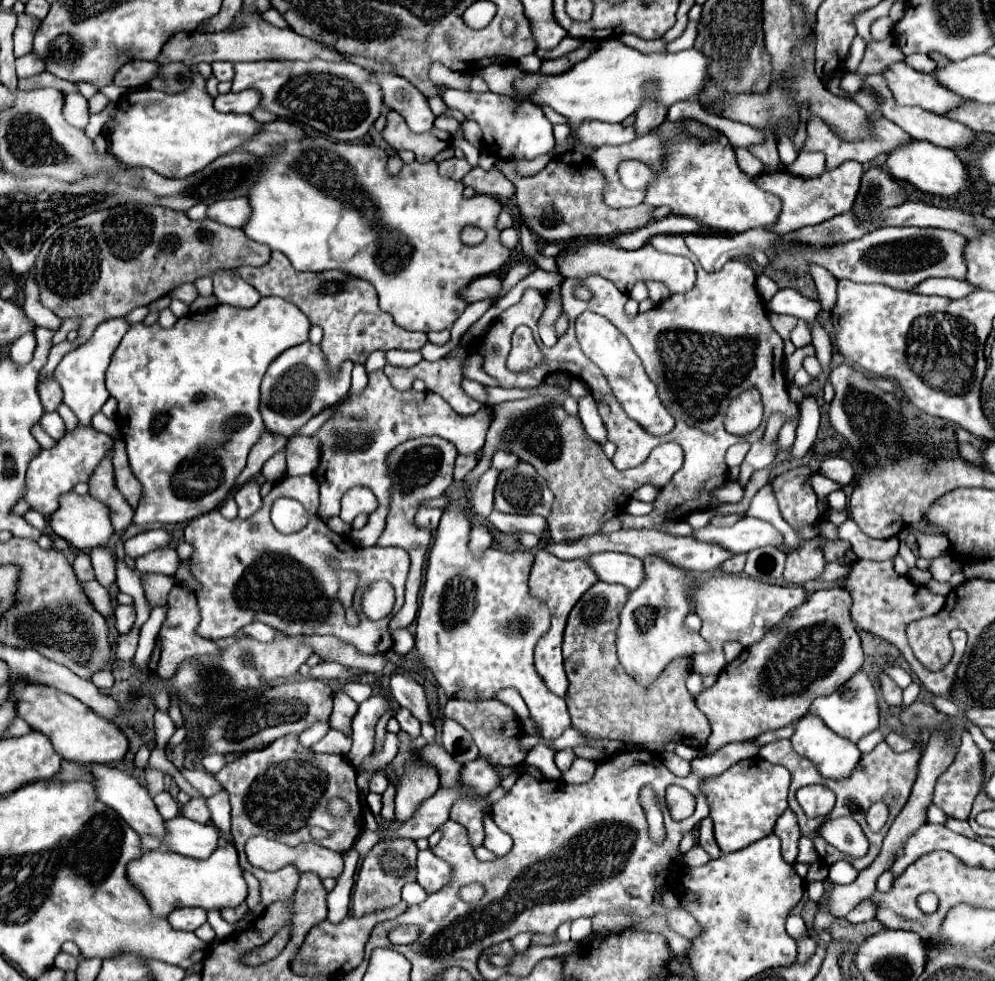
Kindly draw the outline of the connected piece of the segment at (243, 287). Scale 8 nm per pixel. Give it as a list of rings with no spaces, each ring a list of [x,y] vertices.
[[[230,269],[216,271],[212,279],[214,279],[214,295],[218,297],[220,303],[248,309],[260,301],[260,293]]]

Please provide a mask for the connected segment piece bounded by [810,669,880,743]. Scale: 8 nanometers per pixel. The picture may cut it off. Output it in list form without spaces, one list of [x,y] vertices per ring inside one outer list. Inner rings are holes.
[[[860,669],[852,679],[848,679],[848,683],[844,683],[842,687],[838,687],[834,693],[830,693],[826,697],[818,697],[812,703],[810,713],[818,715],[834,733],[838,733],[840,737],[846,737],[846,739],[850,739],[854,743],[862,735],[878,729],[878,719],[880,719],[876,689],[874,689],[870,677],[866,675],[864,669]]]

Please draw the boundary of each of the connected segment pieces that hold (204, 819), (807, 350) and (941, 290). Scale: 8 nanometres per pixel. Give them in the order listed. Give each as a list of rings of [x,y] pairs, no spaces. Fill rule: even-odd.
[[[190,799],[186,805],[182,805],[180,815],[188,817],[196,823],[208,823],[210,821],[210,811],[208,811],[204,799]]]
[[[806,345],[806,347],[798,349],[798,353],[794,353],[792,357],[788,357],[788,359],[786,359],[786,375],[788,375],[790,379],[794,377],[796,369],[800,369],[800,367],[802,367],[802,359],[804,359],[806,355],[814,355],[814,347],[812,347],[812,345]]]
[[[928,279],[920,283],[914,291],[922,295],[940,295],[948,299],[962,299],[976,291],[978,287],[970,285],[968,281],[956,281],[956,279]]]

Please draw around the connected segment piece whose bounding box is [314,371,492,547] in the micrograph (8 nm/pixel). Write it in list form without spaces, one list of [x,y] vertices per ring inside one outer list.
[[[384,371],[368,373],[368,385],[364,391],[340,403],[334,415],[314,433],[320,445],[320,465],[314,473],[314,479],[320,485],[320,517],[328,519],[340,513],[340,499],[346,489],[356,485],[370,487],[378,497],[378,508],[370,514],[366,525],[360,530],[351,530],[350,536],[357,546],[375,546],[384,530],[392,497],[392,479],[386,463],[390,451],[408,439],[438,435],[454,443],[460,453],[478,453],[480,447],[484,447],[490,421],[492,415],[484,407],[474,415],[462,417],[436,393],[418,393],[414,389],[398,391],[392,387]]]

